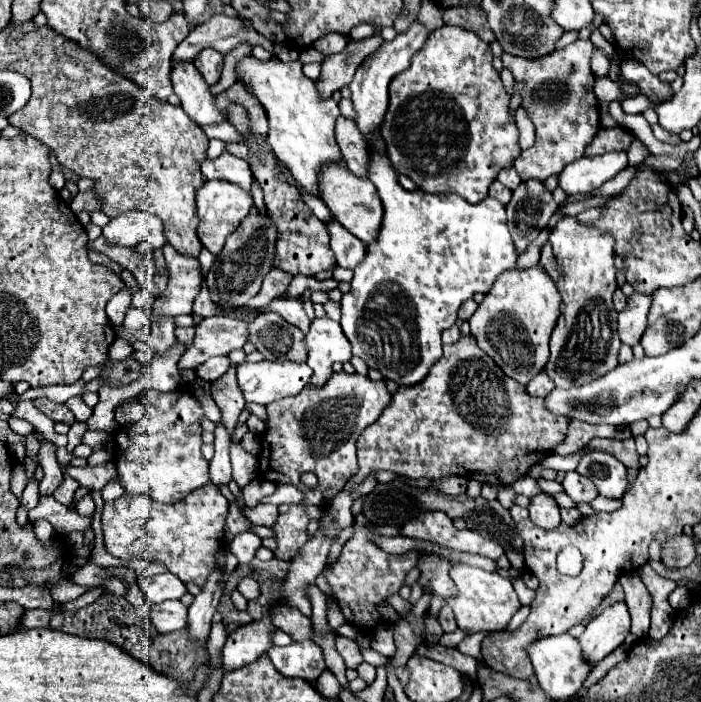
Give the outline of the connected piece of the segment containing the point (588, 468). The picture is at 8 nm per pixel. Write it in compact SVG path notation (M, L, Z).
M588 453L582 457L578 469L580 475L590 477L598 485L600 495L610 499L622 499L628 479L626 479L626 467L608 453Z

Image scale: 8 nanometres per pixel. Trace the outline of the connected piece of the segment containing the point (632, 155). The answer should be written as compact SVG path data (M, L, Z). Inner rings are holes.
M636 140L632 142L628 151L628 160L642 160L642 163L646 159L647 156L651 155L650 151L640 140Z

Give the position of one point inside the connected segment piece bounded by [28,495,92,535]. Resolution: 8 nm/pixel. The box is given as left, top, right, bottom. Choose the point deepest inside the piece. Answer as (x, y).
(64, 520)

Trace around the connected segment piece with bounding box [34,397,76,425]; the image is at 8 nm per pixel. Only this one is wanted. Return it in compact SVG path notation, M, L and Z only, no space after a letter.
M40 397L40 399L34 401L34 405L55 423L62 422L72 425L76 421L74 413L66 405L62 405L62 403L54 403L54 401L46 399L46 397Z

